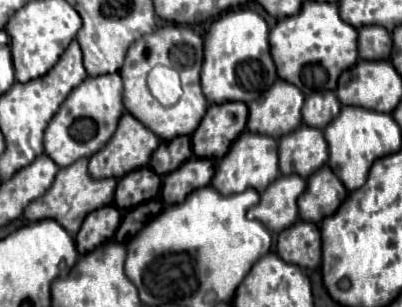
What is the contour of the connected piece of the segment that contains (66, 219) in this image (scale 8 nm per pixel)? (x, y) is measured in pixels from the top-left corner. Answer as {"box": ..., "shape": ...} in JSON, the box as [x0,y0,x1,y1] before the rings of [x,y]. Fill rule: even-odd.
{"box":[25,157,117,235],"shape":[[[83,157],[83,159],[75,161],[73,165],[59,169],[51,189],[43,197],[39,197],[27,205],[25,219],[31,223],[41,221],[41,219],[55,219],[57,223],[63,223],[63,227],[67,227],[67,231],[71,231],[71,235],[77,235],[85,215],[89,215],[91,211],[95,211],[103,205],[111,205],[117,179],[91,179],[91,175],[87,171],[87,163],[89,163],[89,159]]]}

